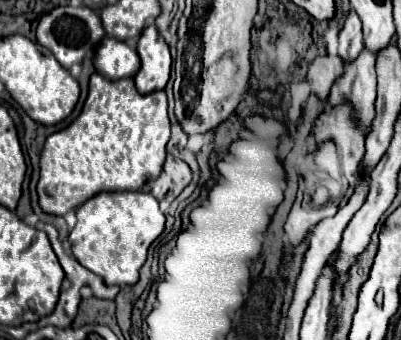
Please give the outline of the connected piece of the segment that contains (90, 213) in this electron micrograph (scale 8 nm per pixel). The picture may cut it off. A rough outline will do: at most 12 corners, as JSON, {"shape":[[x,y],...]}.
{"shape":[[101,192],[69,234],[107,286],[139,280],[165,216],[145,192]]}

